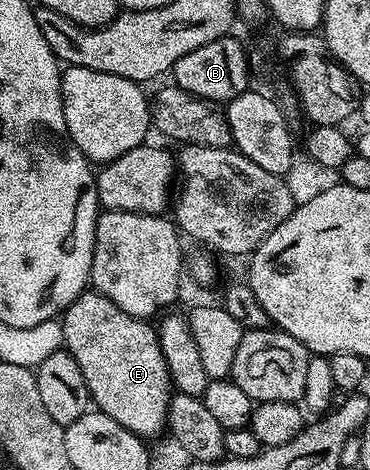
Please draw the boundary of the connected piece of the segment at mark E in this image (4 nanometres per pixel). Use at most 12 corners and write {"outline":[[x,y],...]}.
{"outline":[[93,288],[64,311],[91,403],[143,440],[172,387],[157,329]]}

